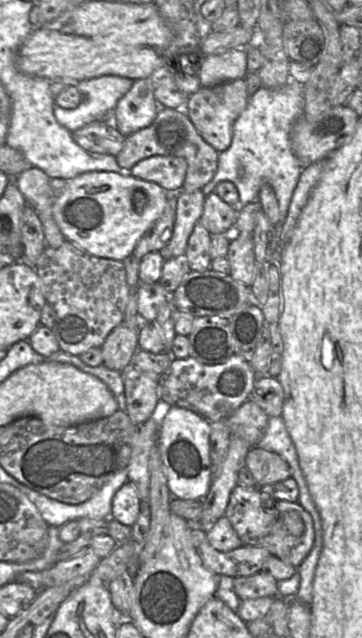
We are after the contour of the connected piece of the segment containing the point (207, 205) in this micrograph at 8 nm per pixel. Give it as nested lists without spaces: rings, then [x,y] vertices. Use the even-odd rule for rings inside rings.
[[[215,191],[206,196],[201,221],[210,234],[234,232],[237,217],[237,207],[227,204]]]

